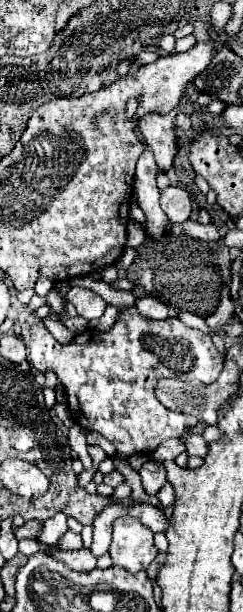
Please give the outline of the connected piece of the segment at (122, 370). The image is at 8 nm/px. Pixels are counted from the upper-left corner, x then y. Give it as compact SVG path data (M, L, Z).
M136 306L124 308L116 324L108 332L86 330L74 336L68 344L60 344L44 328L44 324L38 322L30 328L28 356L36 370L40 372L54 370L58 374L60 382L66 388L68 410L74 422L86 432L102 434L108 442L112 442L118 448L118 452L124 458L130 458L132 454L152 454L164 440L180 438L198 424L198 418L182 414L182 412L170 412L166 406L160 404L160 400L154 396L154 388L160 378L200 380L204 384L212 384L224 366L224 358L214 348L210 336L182 324L178 318L168 318L168 320L146 318L136 310Z

